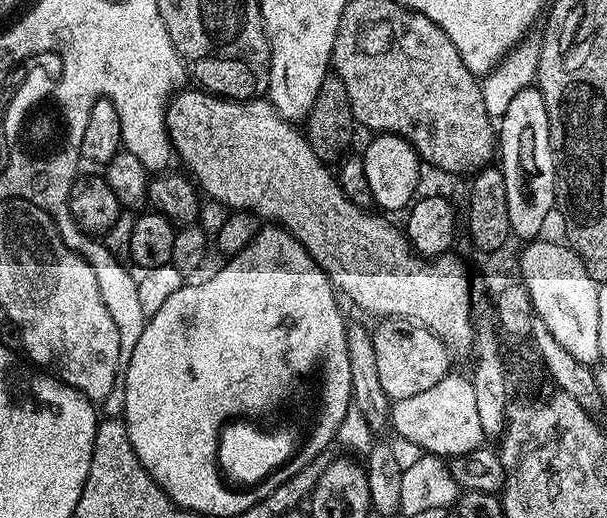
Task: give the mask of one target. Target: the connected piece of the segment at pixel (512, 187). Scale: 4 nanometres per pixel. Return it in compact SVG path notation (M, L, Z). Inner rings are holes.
M538 87L521 90L521 94L509 102L509 110L505 110L498 121L497 133L497 160L507 183L505 191L509 226L516 237L519 235L523 242L530 242L538 237L545 214L557 204L555 155L549 138L549 114L545 114L545 98L541 98Z

